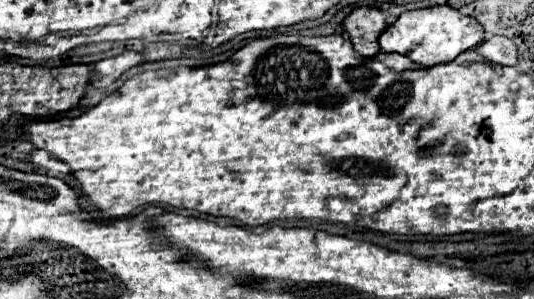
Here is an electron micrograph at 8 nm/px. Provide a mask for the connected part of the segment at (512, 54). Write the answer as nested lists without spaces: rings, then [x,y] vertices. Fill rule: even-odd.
[[[493,36],[491,40],[485,40],[475,48],[481,56],[487,60],[493,60],[503,66],[515,66],[517,64],[517,46],[511,38],[507,36]]]

